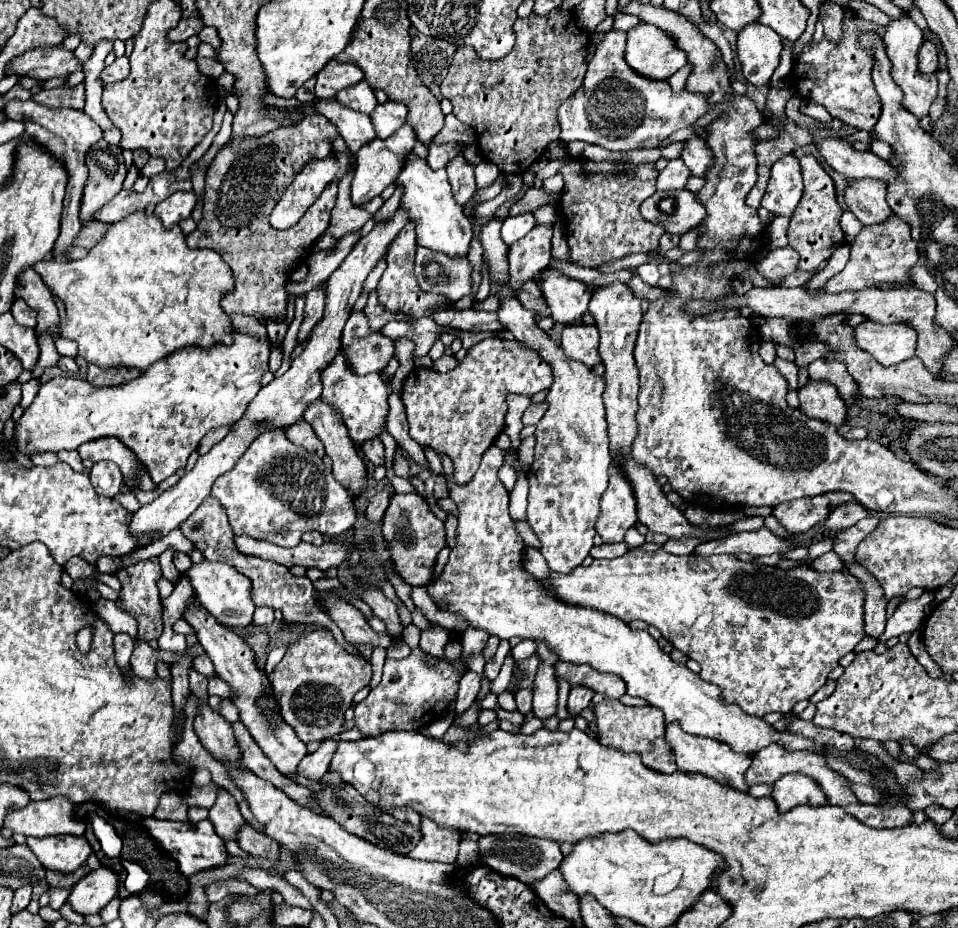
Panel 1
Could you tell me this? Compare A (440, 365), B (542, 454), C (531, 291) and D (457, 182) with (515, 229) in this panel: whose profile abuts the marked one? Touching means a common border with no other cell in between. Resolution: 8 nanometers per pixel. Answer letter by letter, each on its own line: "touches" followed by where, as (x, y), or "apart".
A: apart
B: touches (502, 236)
C: apart
D: apart

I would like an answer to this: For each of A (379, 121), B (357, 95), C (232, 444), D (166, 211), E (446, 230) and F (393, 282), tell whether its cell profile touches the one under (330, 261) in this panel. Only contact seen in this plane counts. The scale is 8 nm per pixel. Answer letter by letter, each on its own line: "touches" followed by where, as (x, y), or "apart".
A: apart
B: apart
C: touches (343, 259)
D: apart
E: apart
F: apart

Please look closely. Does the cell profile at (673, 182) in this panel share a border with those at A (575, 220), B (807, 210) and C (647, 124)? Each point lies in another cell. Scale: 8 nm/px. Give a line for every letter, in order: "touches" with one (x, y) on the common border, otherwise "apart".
A: touches (656, 181)
B: apart
C: apart

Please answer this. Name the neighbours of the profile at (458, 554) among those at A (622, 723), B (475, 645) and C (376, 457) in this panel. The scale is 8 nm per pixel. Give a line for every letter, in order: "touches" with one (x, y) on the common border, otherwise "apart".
A: touches (660, 710)
B: touches (482, 628)
C: apart

